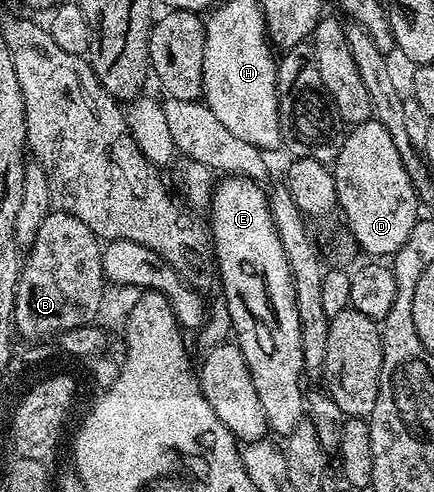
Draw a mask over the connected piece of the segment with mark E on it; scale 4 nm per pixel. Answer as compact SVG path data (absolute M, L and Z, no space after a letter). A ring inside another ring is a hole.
M222 177L214 185L207 214L213 217L211 246L215 251L215 270L237 333L235 344L243 352L243 360L247 360L270 431L284 436L303 421L305 394L301 390L301 378L305 365L293 273L271 216L268 193L262 183L249 178Z

